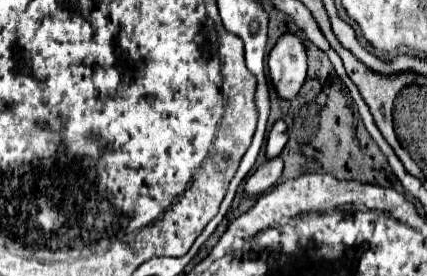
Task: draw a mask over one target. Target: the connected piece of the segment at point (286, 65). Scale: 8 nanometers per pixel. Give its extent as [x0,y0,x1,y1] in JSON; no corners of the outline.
[267,34,307,100]

